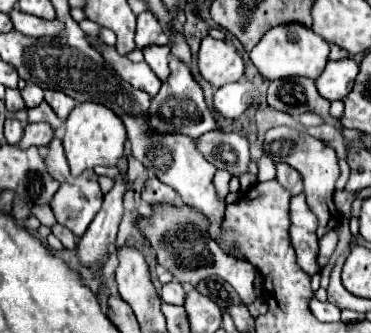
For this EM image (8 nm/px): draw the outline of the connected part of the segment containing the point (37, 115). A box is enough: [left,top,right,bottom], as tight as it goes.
[28,102,62,128]

